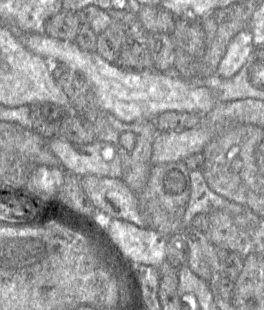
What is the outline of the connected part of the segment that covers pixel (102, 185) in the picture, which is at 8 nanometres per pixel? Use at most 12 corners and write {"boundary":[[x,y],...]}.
{"boundary":[[80,176],[101,219],[146,227],[138,196],[120,178]]}

